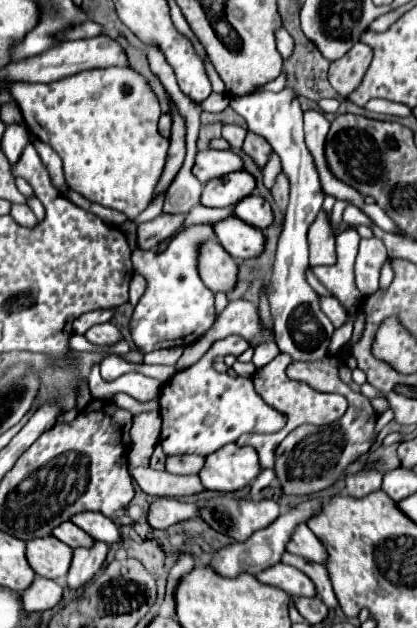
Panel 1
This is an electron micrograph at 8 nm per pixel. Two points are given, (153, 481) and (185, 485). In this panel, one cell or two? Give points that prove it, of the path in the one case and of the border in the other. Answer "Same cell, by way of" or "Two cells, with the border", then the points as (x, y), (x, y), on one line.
Same cell, by way of (168, 490)

